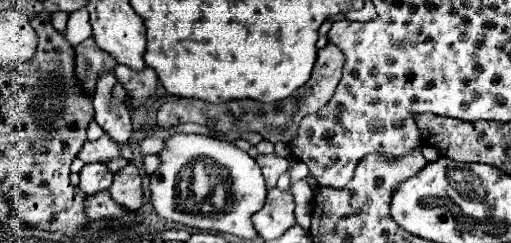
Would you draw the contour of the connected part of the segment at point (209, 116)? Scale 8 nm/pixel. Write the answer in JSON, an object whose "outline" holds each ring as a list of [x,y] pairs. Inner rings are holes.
{"outline":[[[328,43],[324,49],[318,51],[318,59],[316,65],[312,69],[312,77],[306,85],[302,85],[300,89],[296,89],[296,93],[292,93],[292,97],[278,101],[278,103],[258,103],[252,99],[242,99],[242,101],[228,101],[228,103],[206,103],[206,101],[196,101],[196,99],[182,99],[182,97],[174,97],[172,101],[168,101],[166,105],[160,107],[158,111],[158,125],[162,129],[170,129],[176,127],[180,123],[198,123],[204,125],[208,129],[216,129],[216,131],[256,131],[260,133],[266,141],[270,143],[288,143],[292,141],[292,135],[298,129],[298,123],[302,117],[306,117],[308,113],[316,113],[320,107],[324,107],[330,97],[334,95],[338,81],[342,77],[342,65],[344,65],[344,55],[342,51]]]}

